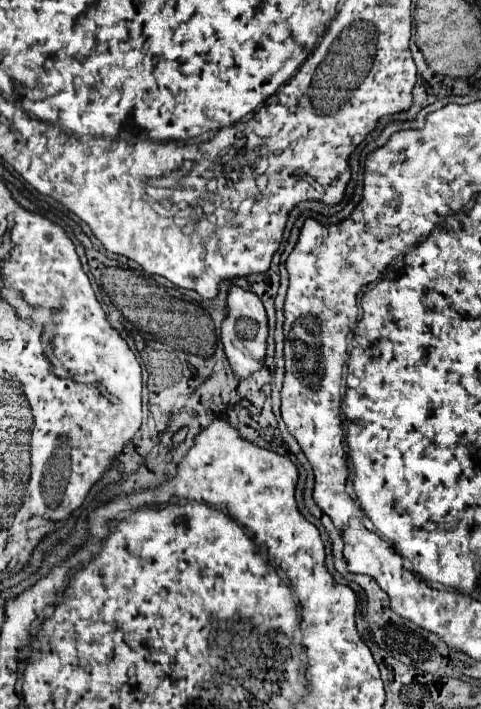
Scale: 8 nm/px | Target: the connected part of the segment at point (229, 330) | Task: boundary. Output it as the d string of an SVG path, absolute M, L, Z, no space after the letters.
M232 286L228 292L228 316L222 322L222 344L228 358L228 364L238 380L250 378L254 372L258 372L264 364L266 356L266 340L268 340L268 318L266 310L262 306L262 300L250 292L242 290L238 286Z

